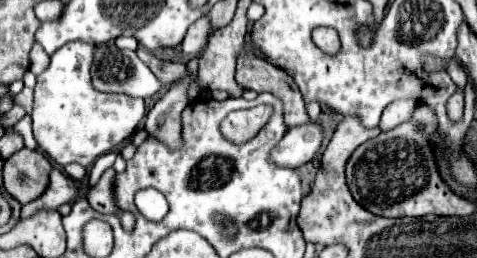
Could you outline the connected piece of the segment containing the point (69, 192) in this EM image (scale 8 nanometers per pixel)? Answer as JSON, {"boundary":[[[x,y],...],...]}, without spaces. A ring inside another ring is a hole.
{"boundary":[[[52,168],[48,188],[42,192],[42,196],[38,196],[30,204],[22,206],[22,216],[32,216],[32,212],[36,212],[40,208],[58,208],[60,204],[72,202],[76,198],[76,194],[78,194],[78,184],[72,178],[68,182],[68,176],[62,170]]]}

